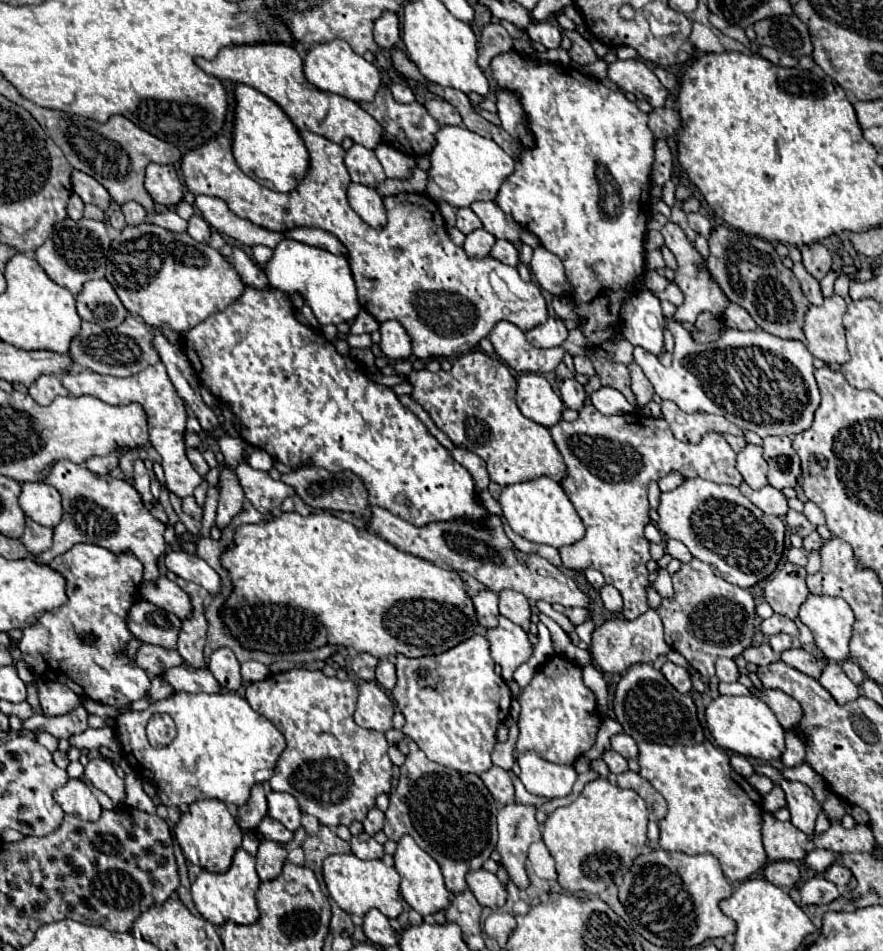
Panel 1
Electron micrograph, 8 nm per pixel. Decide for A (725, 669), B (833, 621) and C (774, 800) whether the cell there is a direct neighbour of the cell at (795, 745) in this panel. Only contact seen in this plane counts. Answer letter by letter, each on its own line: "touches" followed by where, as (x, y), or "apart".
A: apart
B: apart
C: apart

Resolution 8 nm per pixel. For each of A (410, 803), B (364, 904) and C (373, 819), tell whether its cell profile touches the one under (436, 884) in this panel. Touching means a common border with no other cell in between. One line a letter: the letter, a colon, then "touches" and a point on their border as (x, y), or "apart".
A: touches (430, 857)
B: touches (399, 885)
C: apart

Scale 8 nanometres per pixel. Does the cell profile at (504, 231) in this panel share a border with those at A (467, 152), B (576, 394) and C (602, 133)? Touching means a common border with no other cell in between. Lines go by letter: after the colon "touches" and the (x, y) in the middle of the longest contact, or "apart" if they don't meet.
A: touches (481, 200)
B: apart
C: touches (509, 215)

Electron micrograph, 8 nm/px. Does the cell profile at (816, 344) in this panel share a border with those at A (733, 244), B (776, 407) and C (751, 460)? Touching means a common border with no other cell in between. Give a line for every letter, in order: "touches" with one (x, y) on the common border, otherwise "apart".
A: touches (803, 324)
B: touches (808, 350)
C: apart

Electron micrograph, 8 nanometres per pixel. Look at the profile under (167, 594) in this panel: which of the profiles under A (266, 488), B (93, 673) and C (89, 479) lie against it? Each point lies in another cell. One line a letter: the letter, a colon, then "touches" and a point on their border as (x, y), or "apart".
A: apart
B: touches (139, 590)
C: touches (152, 581)

